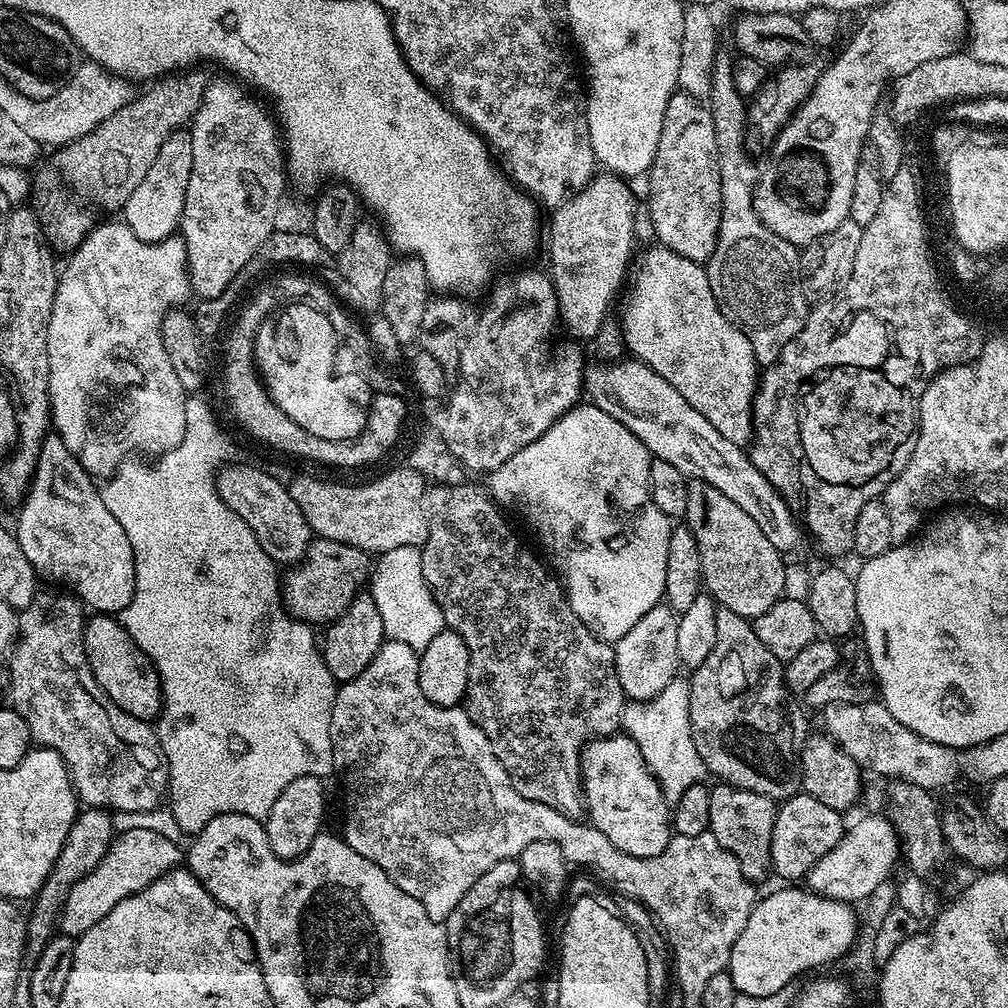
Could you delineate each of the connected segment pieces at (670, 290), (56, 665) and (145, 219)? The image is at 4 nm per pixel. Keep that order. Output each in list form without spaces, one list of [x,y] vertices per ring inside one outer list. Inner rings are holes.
[[[654,246],[648,253],[640,260],[640,269],[636,272],[636,277],[632,280],[632,289],[628,292],[628,301],[624,304],[624,320],[622,319],[622,331],[624,334],[624,342],[627,349],[635,359],[640,360],[644,364],[648,364],[653,368],[662,378],[666,378],[670,385],[674,386],[678,393],[690,402],[690,406],[698,410],[699,414],[707,419],[718,430],[719,433],[727,439],[727,441],[744,446],[749,443],[750,433],[754,428],[754,417],[752,414],[752,405],[756,398],[758,389],[758,361],[754,350],[750,346],[748,336],[745,334],[743,328],[737,326],[726,315],[722,305],[714,298],[714,290],[710,290],[710,278],[703,263],[696,263],[690,258],[681,256],[661,246]]]
[[[41,591],[34,598],[34,602],[30,602],[30,606],[19,609],[19,639],[17,639],[16,646],[12,649],[12,655],[6,665],[8,680],[12,683],[10,706],[18,714],[22,714],[22,718],[26,718],[26,726],[30,726],[30,734],[39,747],[52,748],[63,758],[65,766],[68,767],[68,777],[72,779],[72,788],[76,791],[76,799],[81,805],[89,808],[111,810],[113,813],[141,812],[142,810],[159,808],[163,801],[160,799],[165,799],[168,790],[168,759],[162,750],[160,739],[156,736],[156,729],[149,721],[139,720],[130,714],[126,714],[126,710],[119,708],[106,694],[106,690],[102,690],[102,686],[98,686],[98,678],[94,678],[94,670],[90,670],[90,662],[86,658],[86,650],[84,649],[86,608],[75,595],[67,595],[59,596],[56,592]]]
[[[177,129],[168,135],[166,142],[159,147],[153,165],[142,178],[142,182],[134,188],[134,192],[130,194],[122,209],[123,221],[142,241],[148,243],[164,241],[179,229],[182,210],[185,208],[186,186],[189,185],[193,162],[191,133]]]

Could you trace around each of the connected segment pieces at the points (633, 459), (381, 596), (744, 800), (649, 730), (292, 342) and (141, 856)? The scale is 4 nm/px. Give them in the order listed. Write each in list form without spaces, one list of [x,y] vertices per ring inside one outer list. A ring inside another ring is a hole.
[[[581,402],[571,408],[554,426],[550,426],[550,430],[546,430],[546,434],[542,434],[542,438],[530,442],[530,446],[526,446],[521,452],[514,454],[514,458],[502,462],[502,466],[498,466],[486,476],[486,480],[488,480],[486,487],[497,505],[504,510],[513,508],[518,515],[524,516],[525,522],[536,531],[541,546],[548,551],[547,559],[550,561],[555,575],[562,581],[562,587],[574,614],[578,614],[578,618],[582,618],[584,625],[596,635],[597,640],[609,642],[620,640],[626,634],[630,634],[630,630],[634,630],[634,622],[638,622],[638,618],[642,618],[642,614],[646,614],[653,606],[664,600],[666,554],[670,551],[670,534],[674,524],[670,517],[662,514],[662,510],[658,510],[658,506],[654,506],[654,498],[650,494],[648,479],[653,459],[647,446],[638,437],[635,437],[622,422],[616,421],[610,414],[596,408],[591,402]]]
[[[398,546],[398,550],[379,553],[370,580],[370,594],[378,614],[382,614],[382,626],[387,639],[406,642],[406,646],[422,650],[430,646],[434,634],[445,631],[444,615],[428,589],[426,578],[420,569],[420,548]]]
[[[720,782],[715,786],[717,788],[711,789],[708,831],[714,834],[714,838],[718,838],[722,847],[734,854],[734,858],[738,858],[742,874],[746,874],[748,880],[760,882],[764,875],[772,872],[770,842],[774,834],[777,801],[750,790],[735,788],[733,784]]]
[[[677,676],[666,686],[666,690],[662,690],[652,700],[629,701],[621,720],[625,735],[635,741],[646,758],[648,768],[660,782],[664,800],[672,808],[690,786],[703,783],[708,776],[707,768],[694,746],[690,722],[690,688],[691,683],[685,677]]]
[[[292,302],[281,307],[271,318],[265,320],[256,336],[256,367],[264,381],[272,401],[302,430],[318,434],[327,440],[354,440],[368,425],[368,410],[373,396],[348,396],[348,388],[340,388],[340,375],[336,371],[338,335],[328,313],[320,312],[307,302]]]
[[[126,830],[120,832],[113,839],[110,850],[70,890],[68,901],[64,903],[60,911],[59,931],[63,935],[79,938],[90,930],[90,926],[98,926],[122,898],[130,898],[138,894],[138,890],[146,890],[150,882],[154,882],[162,874],[171,872],[173,868],[181,863],[180,847],[177,841],[166,838],[162,834],[154,834],[154,830]]]

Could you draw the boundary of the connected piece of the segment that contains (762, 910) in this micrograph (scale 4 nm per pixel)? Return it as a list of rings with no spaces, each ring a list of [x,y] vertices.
[[[780,886],[777,892],[769,896],[761,895],[757,899],[754,910],[746,922],[742,934],[738,934],[738,942],[734,942],[734,950],[728,959],[727,971],[734,982],[737,993],[762,997],[778,994],[787,989],[791,980],[799,978],[803,972],[811,968],[820,968],[823,964],[842,961],[853,951],[858,939],[858,912],[851,904],[843,900],[831,900],[819,896],[817,892],[804,886]]]

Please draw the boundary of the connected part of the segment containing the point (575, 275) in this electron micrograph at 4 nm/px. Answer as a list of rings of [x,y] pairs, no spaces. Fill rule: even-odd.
[[[600,172],[592,178],[592,180],[580,189],[573,193],[566,203],[562,204],[551,216],[552,222],[550,224],[550,262],[551,268],[548,269],[548,275],[555,288],[555,294],[560,306],[560,315],[562,317],[562,324],[568,328],[569,332],[576,338],[588,338],[588,340],[595,339],[597,333],[600,332],[601,326],[607,321],[608,316],[606,312],[611,306],[626,274],[632,248],[634,246],[634,232],[636,230],[636,200],[629,184],[625,179],[617,178],[615,173]]]

